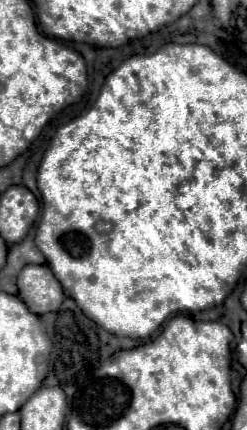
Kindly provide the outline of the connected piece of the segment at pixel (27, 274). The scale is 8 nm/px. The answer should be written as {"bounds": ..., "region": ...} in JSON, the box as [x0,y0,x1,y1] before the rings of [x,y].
{"bounds":[17,265,65,315],"region":[[[25,265],[17,275],[17,287],[19,297],[35,315],[57,311],[65,297],[61,283],[47,265]]]}

